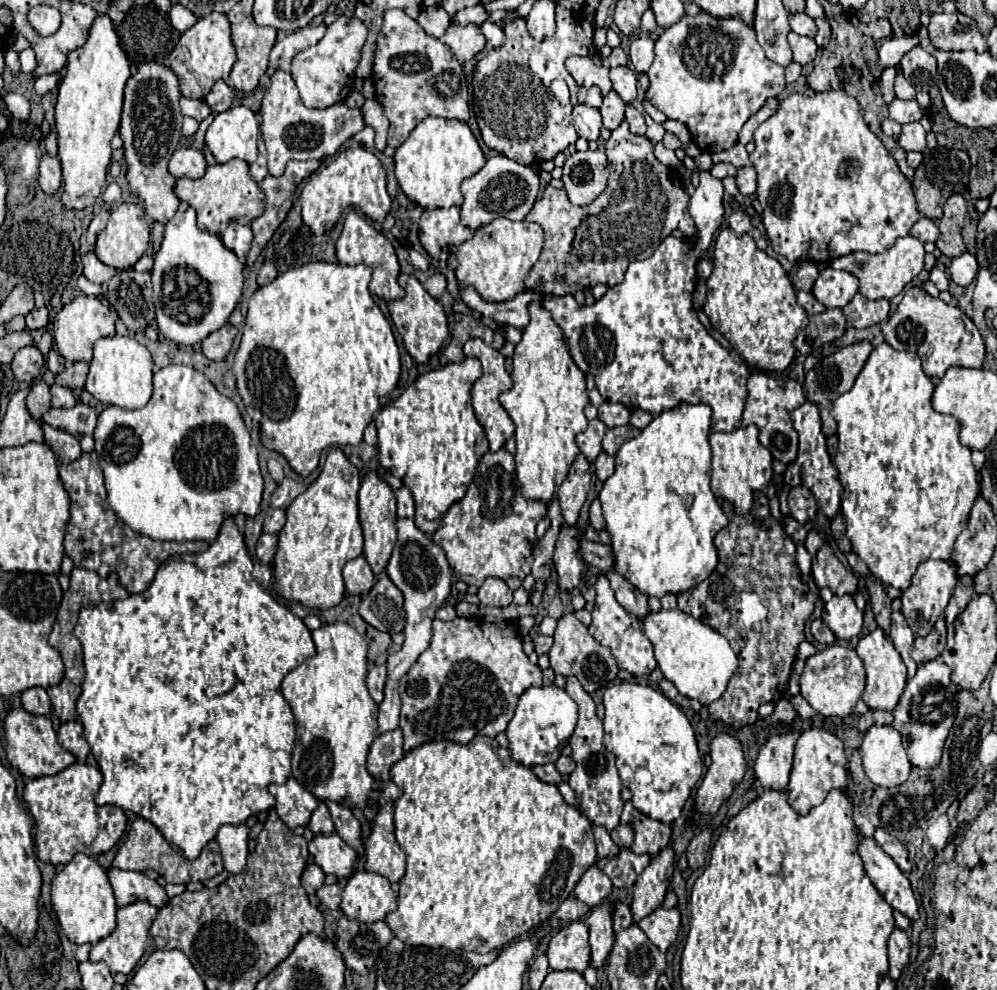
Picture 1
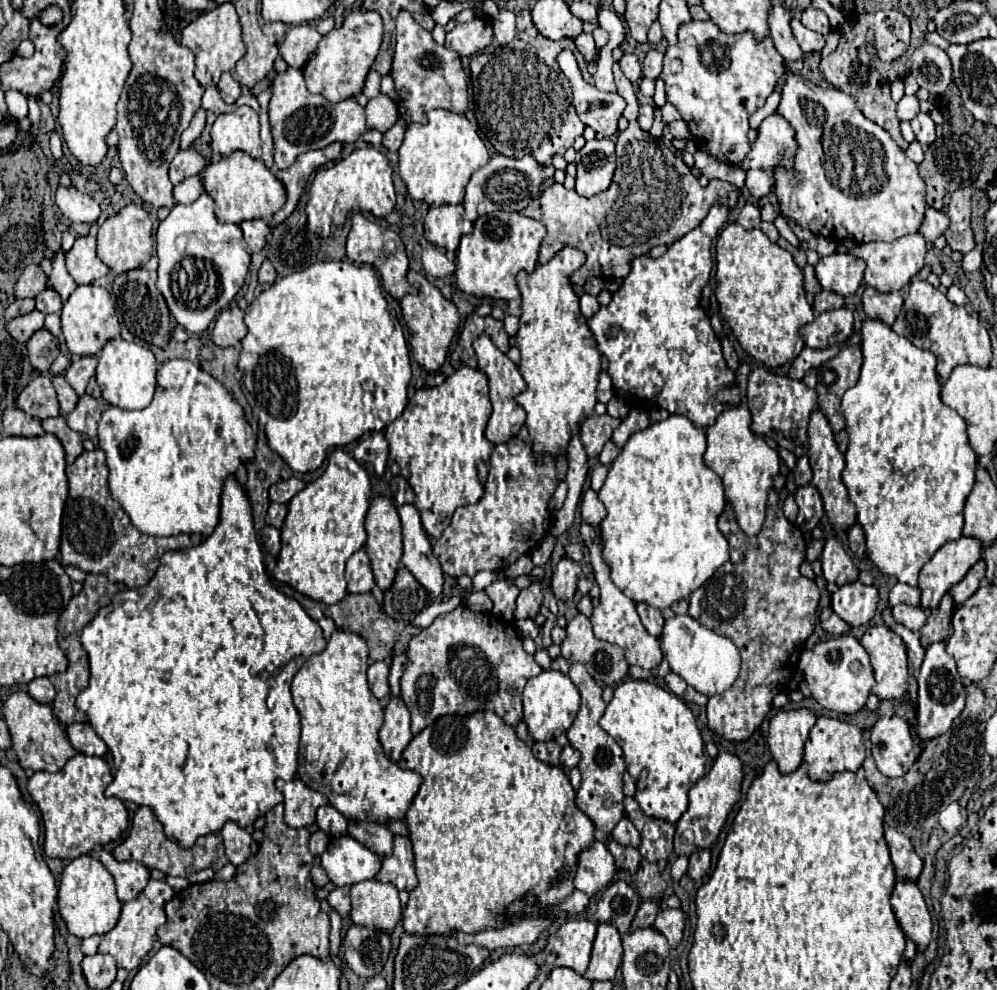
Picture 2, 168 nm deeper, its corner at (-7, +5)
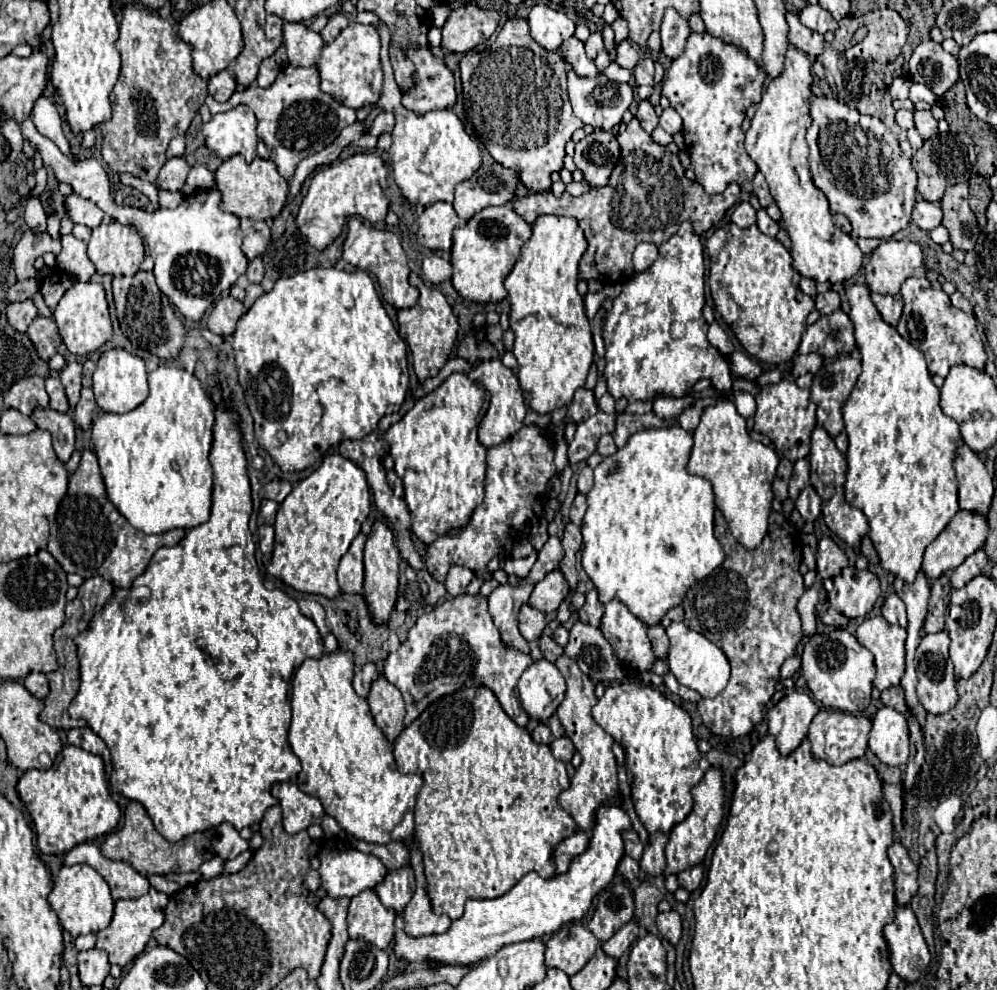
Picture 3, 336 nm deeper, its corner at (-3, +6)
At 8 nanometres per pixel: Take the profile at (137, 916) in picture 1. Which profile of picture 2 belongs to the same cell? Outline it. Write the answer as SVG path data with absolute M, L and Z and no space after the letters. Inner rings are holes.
M151 880L147 884L147 888L135 900L123 904L121 918L119 918L117 926L103 936L103 940L99 944L99 952L101 954L111 954L117 960L117 968L125 968L125 970L139 968L141 960L153 948L157 928L161 924L165 924L165 920L167 920L165 918L165 904L171 898L173 898L173 890L165 880Z

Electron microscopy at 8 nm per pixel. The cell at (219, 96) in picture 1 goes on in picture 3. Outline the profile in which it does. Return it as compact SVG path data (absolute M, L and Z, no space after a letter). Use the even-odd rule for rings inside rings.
M221 71L221 73L217 73L217 75L213 75L209 79L209 93L219 103L229 101L233 91L235 91L235 81L233 81L233 77L227 71Z

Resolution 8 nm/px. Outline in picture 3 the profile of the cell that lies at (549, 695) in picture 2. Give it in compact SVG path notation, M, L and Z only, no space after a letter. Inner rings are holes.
M541 659L529 665L519 679L519 701L529 719L545 723L565 699L565 679L559 669Z

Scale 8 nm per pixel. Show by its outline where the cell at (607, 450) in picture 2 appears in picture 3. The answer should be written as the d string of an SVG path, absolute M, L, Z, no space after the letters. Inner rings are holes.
M603 435L601 439L599 439L599 443L597 443L597 453L601 455L601 457L609 457L609 455L613 455L617 451L617 447L615 447L615 443L613 443L613 437L611 435Z

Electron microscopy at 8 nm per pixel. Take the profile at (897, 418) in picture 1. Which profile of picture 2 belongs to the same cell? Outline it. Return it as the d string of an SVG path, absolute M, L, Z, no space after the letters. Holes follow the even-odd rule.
M865 318L863 320L863 326L861 326L861 350L863 350L863 368L861 368L859 382L853 388L849 388L843 394L843 398L841 398L841 414L847 420L847 434L849 434L849 448L845 452L847 466L843 470L843 482L847 486L851 502L857 506L857 518L859 518L859 524L863 526L863 530L865 530L869 558L873 560L873 564L879 568L879 572L883 572L887 576L893 576L899 582L905 582L909 586L917 586L917 578L919 578L921 566L925 562L929 562L929 558L945 542L957 540L961 536L961 530L963 530L963 506L965 506L965 498L969 496L969 490L973 488L973 482L975 482L977 456L975 456L973 448L969 446L965 420L955 410L945 406L941 402L941 398L939 398L941 384L939 384L937 372L935 372L935 356L929 350L921 350L921 348L913 346L905 336L895 334L885 322L881 322L877 318Z

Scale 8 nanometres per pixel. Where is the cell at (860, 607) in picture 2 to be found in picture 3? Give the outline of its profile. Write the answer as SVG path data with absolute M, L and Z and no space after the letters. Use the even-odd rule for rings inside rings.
M853 565L845 567L841 575L833 579L833 585L831 605L849 619L865 617L881 593L879 579L871 571L859 571Z

